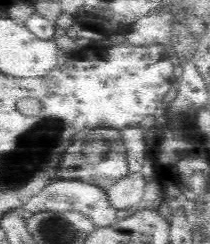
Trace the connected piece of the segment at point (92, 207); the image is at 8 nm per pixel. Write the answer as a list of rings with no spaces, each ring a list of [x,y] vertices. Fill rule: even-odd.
[[[54,181],[23,204],[30,216],[40,211],[76,209],[88,215],[100,227],[116,225],[122,216],[107,202],[102,189],[78,181]]]

